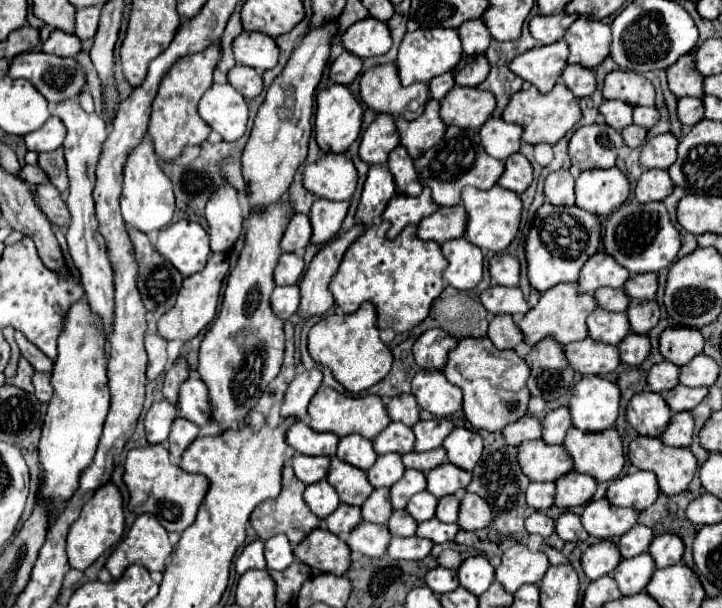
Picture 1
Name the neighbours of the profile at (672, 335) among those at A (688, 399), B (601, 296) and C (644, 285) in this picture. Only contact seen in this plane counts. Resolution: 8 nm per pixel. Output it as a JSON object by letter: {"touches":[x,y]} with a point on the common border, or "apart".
{"A":"apart","B":"apart","C":"apart"}

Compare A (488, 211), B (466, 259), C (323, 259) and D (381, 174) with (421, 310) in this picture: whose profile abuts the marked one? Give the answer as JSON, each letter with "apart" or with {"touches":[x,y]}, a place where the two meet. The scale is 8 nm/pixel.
{"A":"apart","B":{"touches":[446,266]},"C":{"touches":[340,264]},"D":{"touches":[374,222]}}

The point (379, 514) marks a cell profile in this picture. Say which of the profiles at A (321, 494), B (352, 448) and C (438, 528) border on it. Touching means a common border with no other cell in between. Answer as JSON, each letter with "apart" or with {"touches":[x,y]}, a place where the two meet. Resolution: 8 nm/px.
{"A":"apart","B":"apart","C":"apart"}

